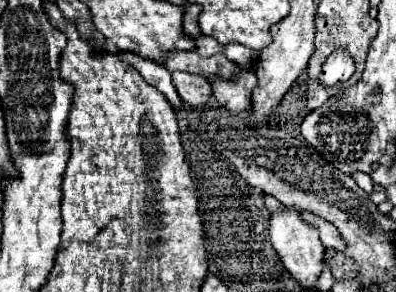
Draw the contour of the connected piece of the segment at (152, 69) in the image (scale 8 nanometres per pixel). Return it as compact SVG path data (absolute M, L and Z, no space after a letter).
M118 52L120 58L128 64L132 64L144 78L148 84L152 84L154 88L158 88L160 92L164 92L166 100L172 104L172 108L176 110L182 110L184 108L184 102L180 100L180 96L176 94L176 88L172 84L172 78L170 78L170 72L162 66L162 64L156 64L148 58L142 58L142 56L136 56L132 52Z

